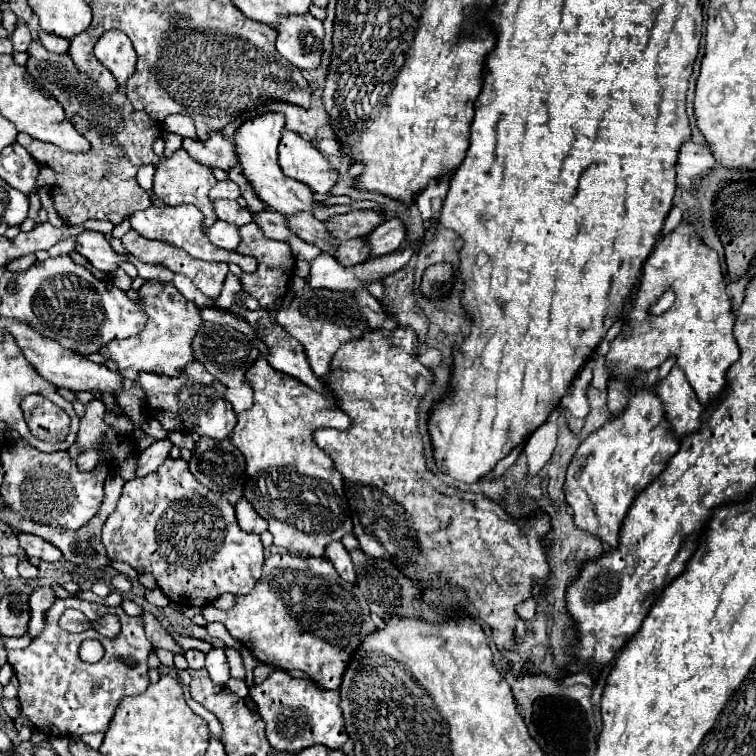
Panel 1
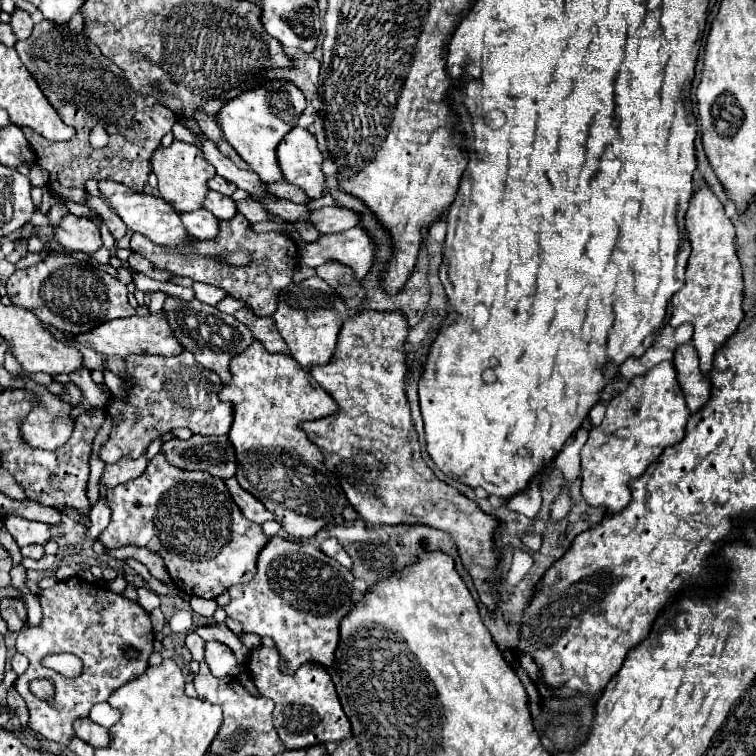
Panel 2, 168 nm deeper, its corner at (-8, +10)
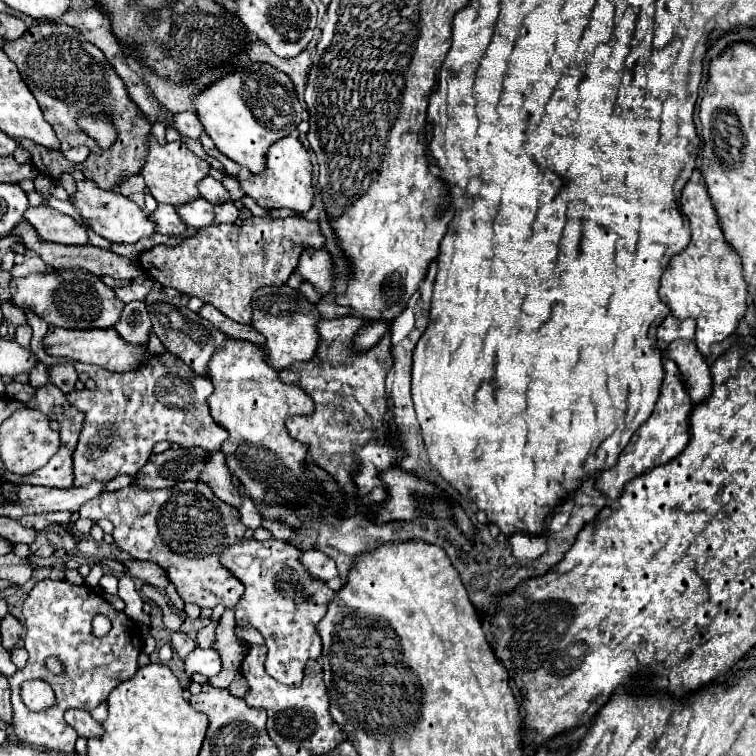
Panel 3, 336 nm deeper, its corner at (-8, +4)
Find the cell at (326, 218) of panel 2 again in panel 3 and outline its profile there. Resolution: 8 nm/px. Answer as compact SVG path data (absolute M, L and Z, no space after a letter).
M298 215L288 219L248 217L242 227L210 225L196 237L170 249L156 245L140 255L142 271L164 287L174 287L182 293L214 305L232 321L250 323L250 299L258 287L284 285L298 265L300 253L308 247L322 247L324 237L316 221L306 221Z

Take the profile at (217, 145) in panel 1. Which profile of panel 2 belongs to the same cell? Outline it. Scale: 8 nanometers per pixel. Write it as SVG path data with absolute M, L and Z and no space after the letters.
M200 111L200 113L196 113L196 121L198 121L198 127L202 129L202 133L204 133L204 137L206 137L208 141L218 143L218 141L224 139L224 137L222 137L222 131L220 131L220 125L216 123L214 117L210 117L210 115L206 115L204 111Z

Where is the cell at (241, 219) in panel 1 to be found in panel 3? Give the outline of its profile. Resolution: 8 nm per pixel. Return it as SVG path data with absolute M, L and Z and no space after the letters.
M196 199L192 203L184 203L176 207L176 213L180 215L184 225L192 225L192 227L208 227L212 225L212 207L206 199Z

